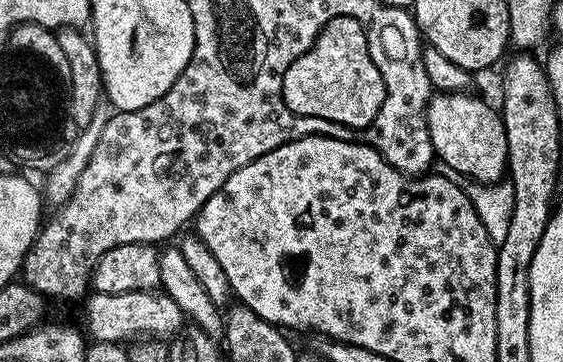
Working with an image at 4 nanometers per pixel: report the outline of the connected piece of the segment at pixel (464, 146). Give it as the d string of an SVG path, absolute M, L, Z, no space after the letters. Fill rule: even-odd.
M473 92L459 94L434 93L427 108L427 128L431 132L434 155L455 168L465 180L500 182L506 177L509 165L507 132L500 113L493 110Z

